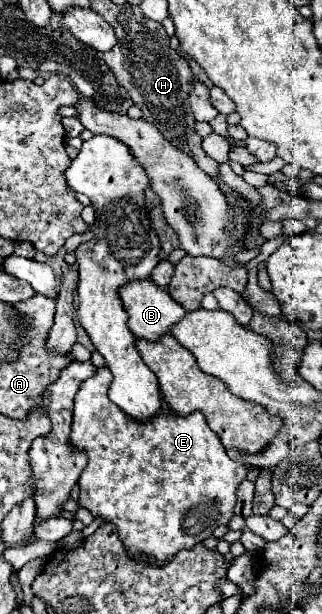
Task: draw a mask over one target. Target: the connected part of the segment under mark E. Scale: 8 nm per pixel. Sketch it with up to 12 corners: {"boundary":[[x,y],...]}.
{"boundary":[[81,384],[81,508],[167,564],[233,516],[247,468],[201,412],[139,424]]}

